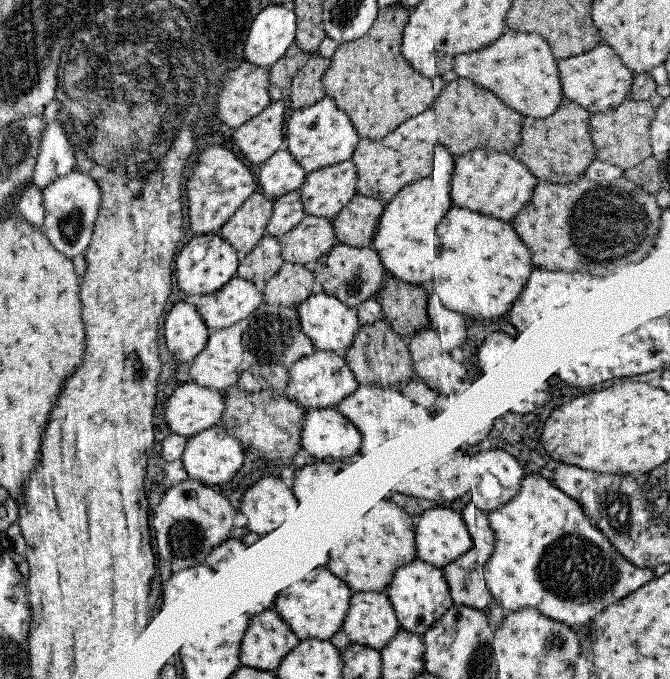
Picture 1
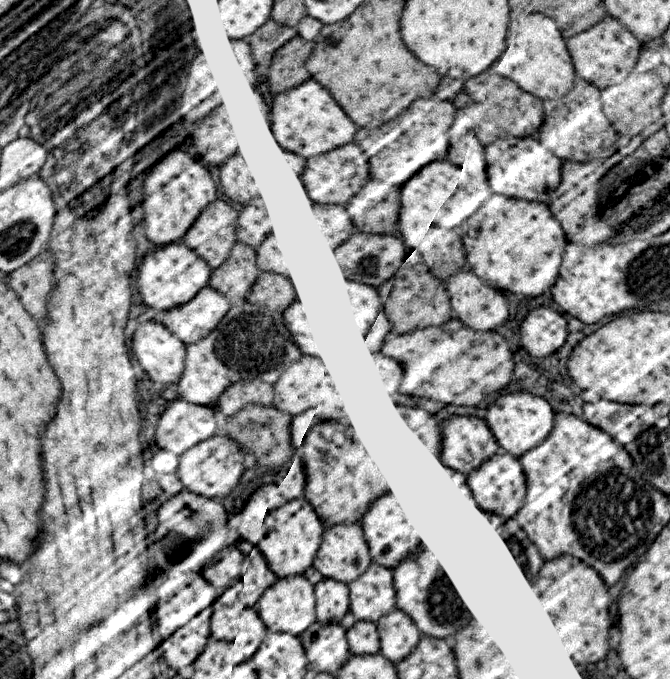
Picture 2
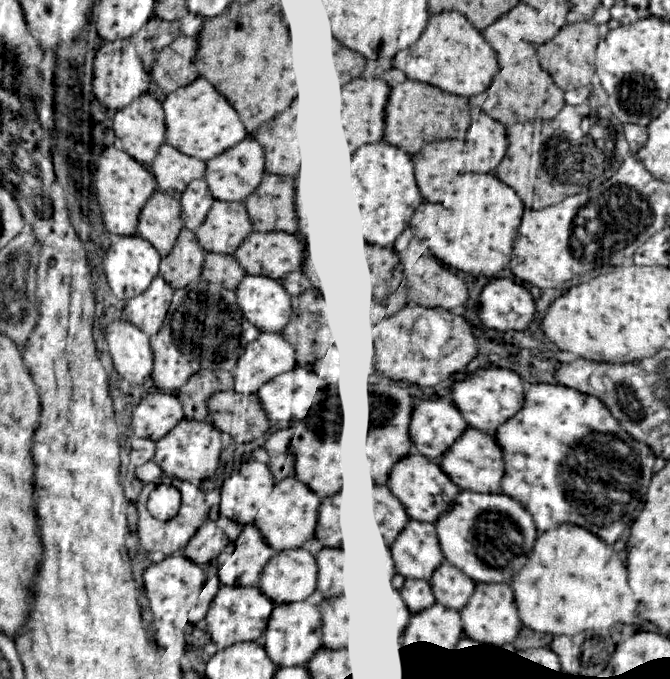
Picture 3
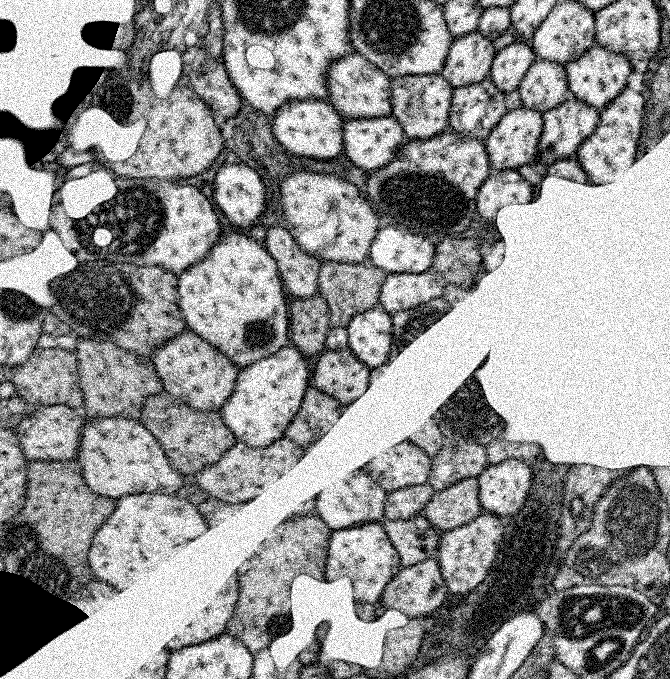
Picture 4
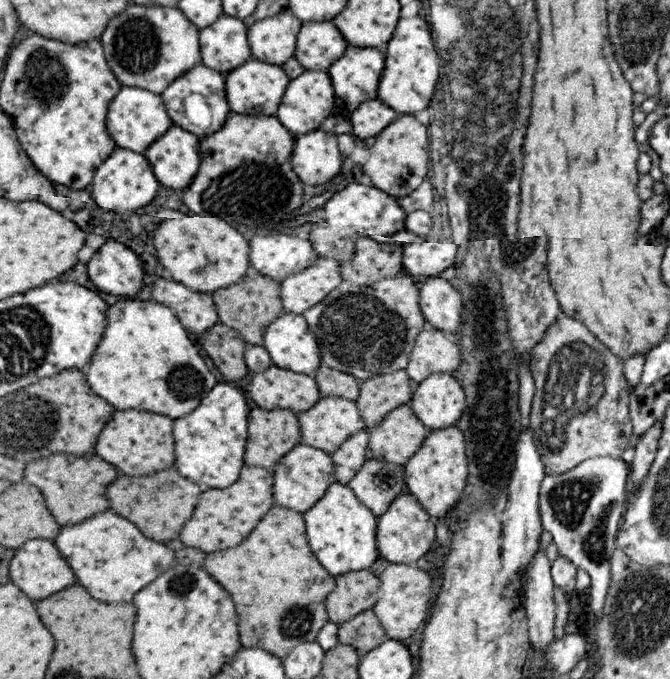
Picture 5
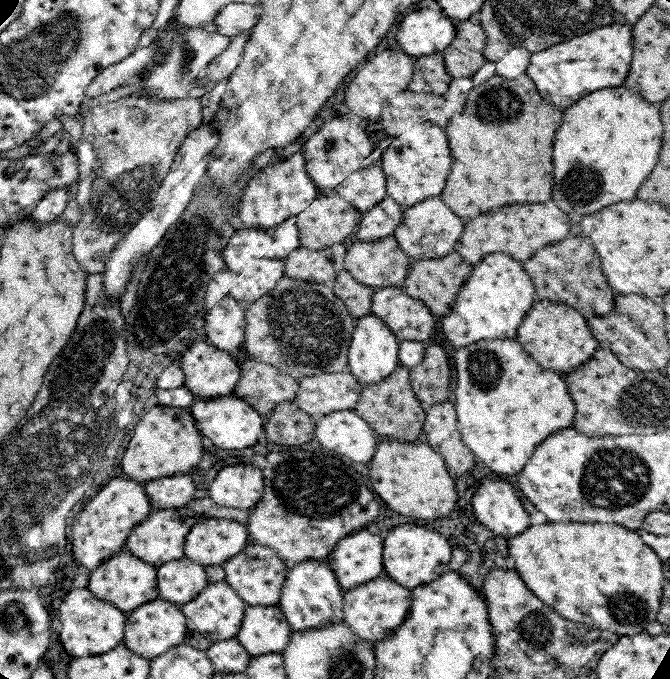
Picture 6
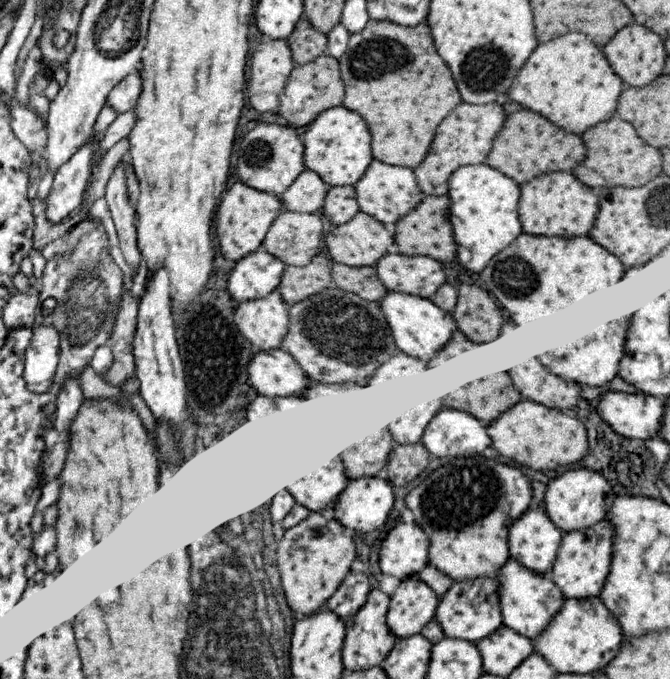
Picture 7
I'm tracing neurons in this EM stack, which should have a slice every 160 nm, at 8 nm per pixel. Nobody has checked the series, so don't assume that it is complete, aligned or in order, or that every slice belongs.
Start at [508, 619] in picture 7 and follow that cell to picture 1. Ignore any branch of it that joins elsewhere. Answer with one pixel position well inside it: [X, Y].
[418, 592]

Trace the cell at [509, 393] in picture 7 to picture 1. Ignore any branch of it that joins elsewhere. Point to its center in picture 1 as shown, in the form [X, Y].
[379, 357]

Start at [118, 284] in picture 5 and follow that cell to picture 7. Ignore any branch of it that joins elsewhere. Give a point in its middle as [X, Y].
[635, 416]

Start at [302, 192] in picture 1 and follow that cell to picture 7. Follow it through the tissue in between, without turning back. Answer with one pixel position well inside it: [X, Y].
[386, 192]

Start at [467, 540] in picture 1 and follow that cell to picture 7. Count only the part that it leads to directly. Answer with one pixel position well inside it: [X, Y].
[533, 542]

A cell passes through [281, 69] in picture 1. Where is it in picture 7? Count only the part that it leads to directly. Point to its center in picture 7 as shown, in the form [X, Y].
[305, 45]

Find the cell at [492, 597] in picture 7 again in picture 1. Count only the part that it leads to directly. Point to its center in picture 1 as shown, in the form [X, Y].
[370, 622]

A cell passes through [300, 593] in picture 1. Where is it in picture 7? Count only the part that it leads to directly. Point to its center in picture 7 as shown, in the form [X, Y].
[413, 605]

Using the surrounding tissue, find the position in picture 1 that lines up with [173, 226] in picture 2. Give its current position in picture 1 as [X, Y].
[216, 222]

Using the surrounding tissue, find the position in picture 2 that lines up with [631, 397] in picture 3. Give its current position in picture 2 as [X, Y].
[658, 445]

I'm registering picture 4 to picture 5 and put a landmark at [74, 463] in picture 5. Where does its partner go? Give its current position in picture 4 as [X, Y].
[121, 351]

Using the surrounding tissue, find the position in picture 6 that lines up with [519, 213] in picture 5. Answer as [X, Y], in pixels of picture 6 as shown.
[57, 354]

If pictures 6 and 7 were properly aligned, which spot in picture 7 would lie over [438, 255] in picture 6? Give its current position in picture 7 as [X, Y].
[398, 204]

